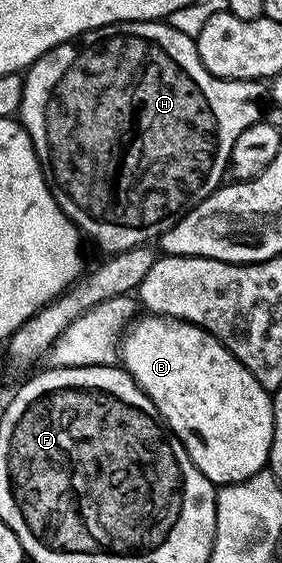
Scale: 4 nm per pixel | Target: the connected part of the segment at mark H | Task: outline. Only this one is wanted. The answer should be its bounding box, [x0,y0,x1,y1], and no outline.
[18,20,266,254]

